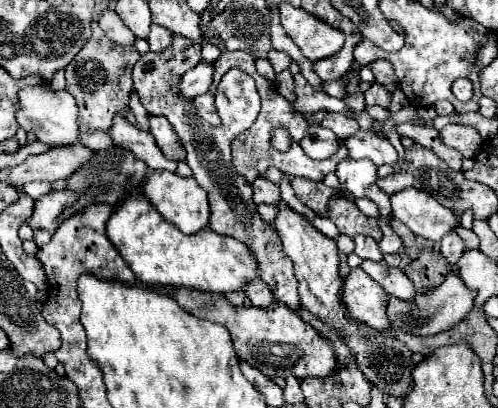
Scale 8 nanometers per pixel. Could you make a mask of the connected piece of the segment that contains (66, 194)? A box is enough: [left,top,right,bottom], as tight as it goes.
[27,190,77,232]

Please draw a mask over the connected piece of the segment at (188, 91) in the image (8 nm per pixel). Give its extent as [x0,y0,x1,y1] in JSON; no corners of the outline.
[179,60,213,98]

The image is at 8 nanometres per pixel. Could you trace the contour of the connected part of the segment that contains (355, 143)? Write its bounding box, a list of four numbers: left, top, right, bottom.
[341,130,397,164]

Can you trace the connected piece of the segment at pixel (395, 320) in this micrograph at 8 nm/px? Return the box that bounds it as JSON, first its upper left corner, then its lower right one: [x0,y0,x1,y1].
[387,274,475,336]

